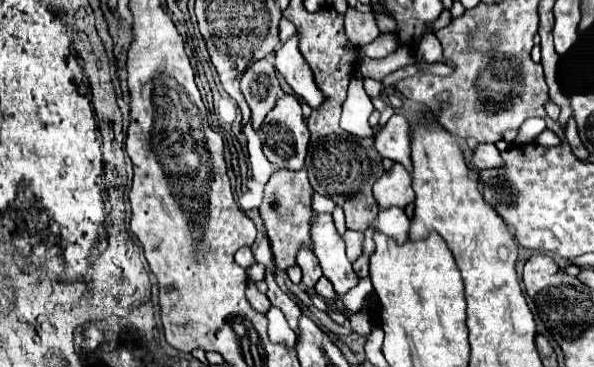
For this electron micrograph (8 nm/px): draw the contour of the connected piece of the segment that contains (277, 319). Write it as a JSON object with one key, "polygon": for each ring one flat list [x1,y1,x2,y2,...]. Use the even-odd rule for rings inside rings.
{"polygon":[[271,307,265,313,265,317,269,319,269,339,271,341,275,341,275,343,283,341,283,343,289,343,289,345,293,345,297,341,295,331,289,327,287,319,283,317,283,313,277,307]]}

